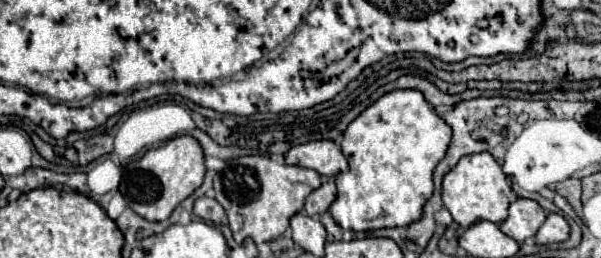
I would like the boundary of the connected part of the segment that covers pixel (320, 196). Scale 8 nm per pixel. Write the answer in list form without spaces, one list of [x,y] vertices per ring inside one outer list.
[[[327,182],[323,184],[323,188],[317,188],[309,194],[307,202],[305,202],[305,214],[309,216],[321,216],[323,212],[327,212],[327,208],[331,206],[331,202],[335,200],[335,184]]]

